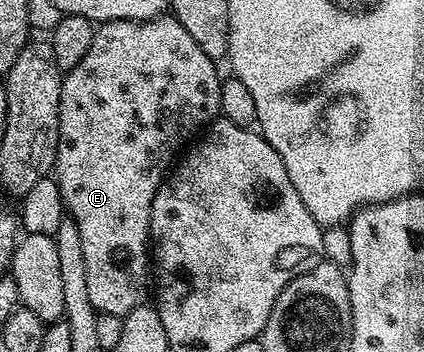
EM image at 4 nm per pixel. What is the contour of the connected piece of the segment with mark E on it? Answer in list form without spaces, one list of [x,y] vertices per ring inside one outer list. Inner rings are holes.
[[[163,16],[147,22],[116,20],[101,23],[95,29],[92,36],[92,46],[85,53],[84,58],[80,60],[80,64],[64,74],[60,88],[58,151],[56,152],[53,173],[56,175],[60,196],[66,206],[67,215],[73,218],[76,228],[80,228],[80,244],[84,247],[84,272],[88,272],[88,300],[92,300],[92,304],[99,314],[121,314],[124,316],[143,305],[145,298],[142,297],[146,294],[146,274],[148,278],[148,243],[150,242],[152,200],[159,188],[162,187],[172,163],[179,157],[183,147],[199,131],[209,127],[210,123],[219,117],[223,79],[218,78],[218,70],[214,66],[217,66],[215,59],[204,56],[204,51],[198,47],[196,40],[192,40],[192,36],[188,36],[184,24],[180,24],[172,16]]]

